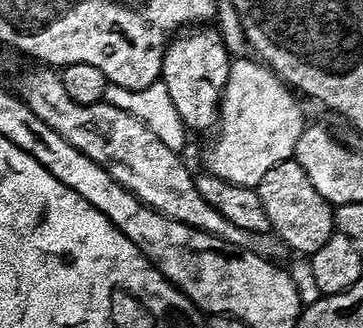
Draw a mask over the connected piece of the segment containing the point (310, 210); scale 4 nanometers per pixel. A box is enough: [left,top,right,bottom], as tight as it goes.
[255,159,335,257]

